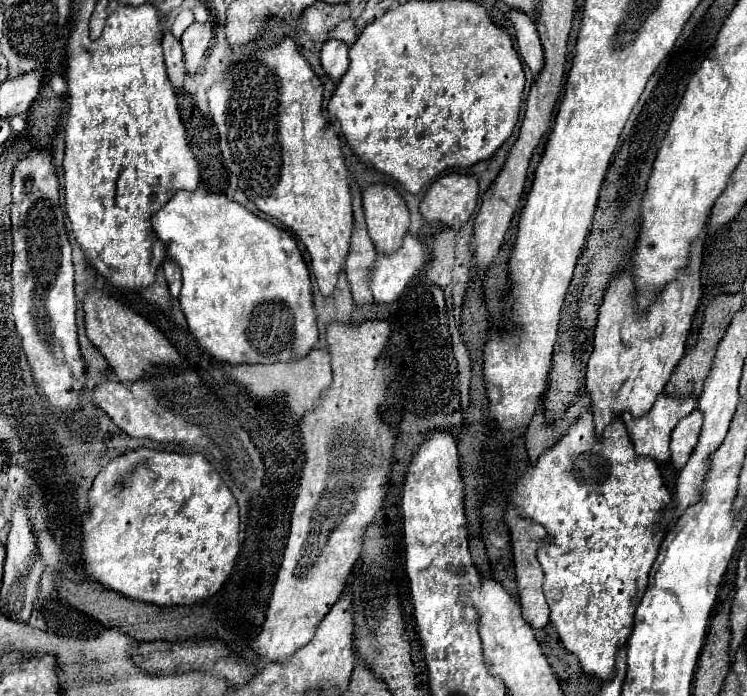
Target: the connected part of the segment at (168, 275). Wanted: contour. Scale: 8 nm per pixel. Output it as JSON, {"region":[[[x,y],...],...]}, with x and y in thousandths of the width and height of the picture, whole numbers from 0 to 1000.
{"region":[[[221,375],[218,389],[221,389],[221,401],[226,407],[229,427],[240,427],[240,415],[242,415],[242,389],[240,389],[240,384],[229,375]]]}

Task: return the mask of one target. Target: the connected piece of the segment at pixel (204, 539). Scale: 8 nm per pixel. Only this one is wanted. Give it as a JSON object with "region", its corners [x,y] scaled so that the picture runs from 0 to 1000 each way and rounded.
{"region":[[[194,642],[167,648],[151,662],[146,662],[127,685],[116,711],[116,726],[119,726],[119,737],[111,743],[111,751],[108,751],[108,786],[106,786],[108,823],[114,823],[114,829],[124,829],[124,835],[130,835],[133,841],[141,841],[141,846],[151,846],[154,852],[162,852],[167,858],[178,858],[183,864],[207,866],[207,869],[256,869],[288,855],[296,846],[296,841],[304,835],[307,823],[312,820],[315,803],[320,797],[317,717],[299,694],[293,680],[285,674],[285,668],[266,651],[234,651],[234,648],[210,648],[210,645],[194,645]]]}

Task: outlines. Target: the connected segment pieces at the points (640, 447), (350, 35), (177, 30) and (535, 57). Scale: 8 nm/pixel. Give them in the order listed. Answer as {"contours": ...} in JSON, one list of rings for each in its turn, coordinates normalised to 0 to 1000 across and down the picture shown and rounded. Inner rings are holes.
{"contours":[[[[885,565],[877,576],[877,582],[871,585],[869,593],[863,593],[861,599],[847,599],[845,593],[834,593],[831,602],[839,611],[839,619],[845,625],[845,634],[850,639],[850,648],[855,654],[871,657],[882,665],[896,659],[896,631],[898,631],[898,619],[904,616],[904,611],[920,599],[925,591],[930,588],[930,573],[925,568],[912,568],[912,570],[896,570],[893,565]]],[[[465,27],[465,30],[456,30],[456,33],[440,47],[440,53],[443,53],[443,56],[454,56],[454,59],[459,59],[459,62],[465,62],[465,65],[473,65],[473,62],[478,59],[478,53],[481,53],[481,45],[478,45],[478,39],[475,39],[475,30],[473,30],[473,27]]],[[[242,13],[240,22],[234,24],[232,36],[229,36],[229,47],[240,56],[242,50],[245,50],[245,45],[248,45],[256,33],[258,33],[258,19],[256,19],[256,13]]],[[[681,16],[679,24],[687,30],[689,45],[692,45],[695,76],[697,76],[700,88],[705,91],[705,96],[711,99],[714,111],[719,111],[724,105],[724,99],[730,96],[730,79],[727,79],[727,68],[724,68],[722,50],[719,50],[719,39],[703,19]]]]}

